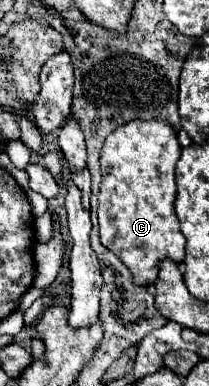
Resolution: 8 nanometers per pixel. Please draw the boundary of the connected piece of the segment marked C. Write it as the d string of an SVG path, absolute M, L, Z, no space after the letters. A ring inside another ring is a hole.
M134 119L110 133L102 147L102 187L98 205L100 241L128 265L134 281L140 285L156 281L158 263L162 259L172 259L176 263L184 261L186 239L174 211L174 169L180 151L182 147L174 127L160 119Z

